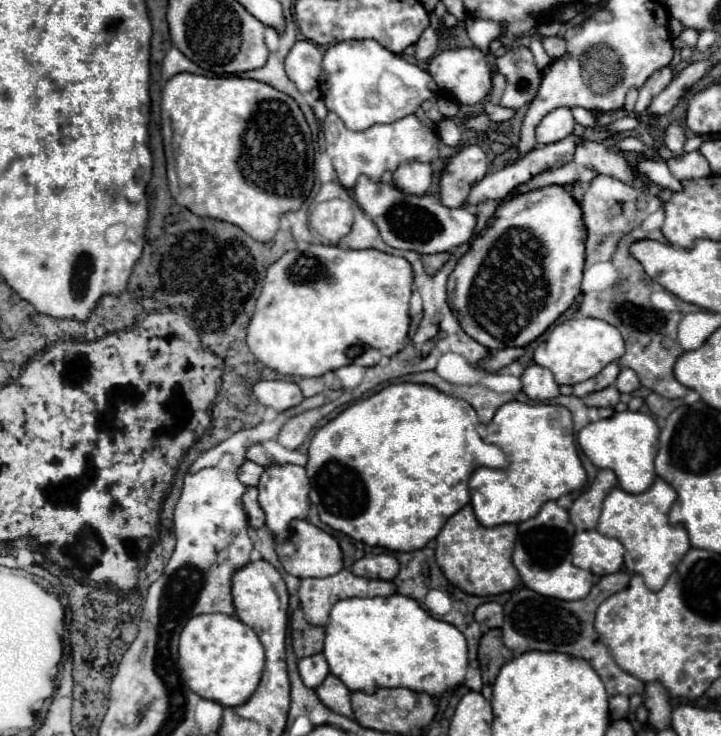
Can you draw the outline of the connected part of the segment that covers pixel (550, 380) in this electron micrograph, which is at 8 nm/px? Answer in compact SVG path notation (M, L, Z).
M531 364L523 372L521 380L523 380L523 392L535 402L543 402L559 396L559 384L555 382L553 372L549 372L549 368Z

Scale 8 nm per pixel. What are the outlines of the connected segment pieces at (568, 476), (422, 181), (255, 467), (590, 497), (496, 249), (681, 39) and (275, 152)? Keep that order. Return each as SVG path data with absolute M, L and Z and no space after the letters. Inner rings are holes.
M507 402L487 424L485 442L497 444L509 460L507 470L477 468L469 480L471 506L477 520L487 528L529 520L545 502L581 490L587 482L575 446L573 418L565 406Z
M405 162L393 172L393 186L405 194L425 194L431 186L431 166L423 162Z
M247 460L247 462L239 468L239 480L241 480L245 486L257 486L263 470L265 470L263 466Z
M599 470L595 482L585 490L571 506L571 522L577 530L593 530L597 526L601 504L605 496L617 486L617 476L613 470Z
M563 186L531 190L501 202L495 216L489 220L487 230L473 240L471 250L459 260L453 272L457 276L453 308L463 330L491 352L509 346L527 346L539 338L581 292L579 286L585 262L585 236L587 232L581 208Z
M687 28L687 30L683 30L683 32L673 40L673 48L677 48L677 50L681 50L681 48L685 48L685 46L693 48L693 46L695 46L695 42L697 42L697 36L699 36L699 32L697 32L697 30Z
M181 72L165 84L161 108L167 180L175 202L197 216L237 224L257 242L271 242L279 230L281 216L299 210L315 184L313 138L299 104L257 80Z

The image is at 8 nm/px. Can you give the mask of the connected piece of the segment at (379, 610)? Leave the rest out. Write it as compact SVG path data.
M393 594L389 598L349 598L339 600L331 608L329 624L325 626L325 648L329 670L351 692L373 694L377 688L409 688L413 692L425 692L433 698L455 690L459 684L467 684L467 642L465 636L443 620L433 618L413 598Z

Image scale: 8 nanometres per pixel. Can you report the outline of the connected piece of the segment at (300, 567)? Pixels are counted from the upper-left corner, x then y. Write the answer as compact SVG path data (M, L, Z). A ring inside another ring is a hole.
M307 520L293 522L293 536L287 542L277 544L277 554L283 568L297 578L325 578L343 568L343 554L337 540Z

